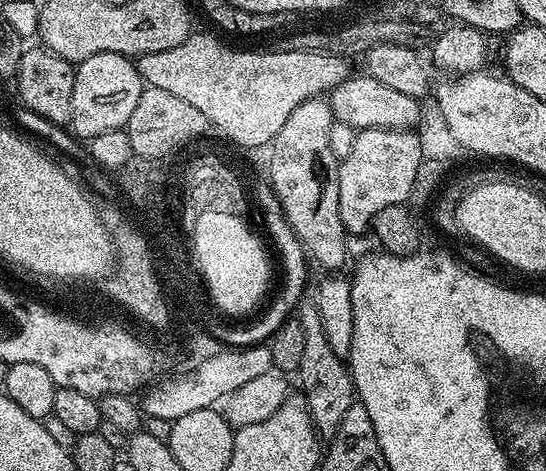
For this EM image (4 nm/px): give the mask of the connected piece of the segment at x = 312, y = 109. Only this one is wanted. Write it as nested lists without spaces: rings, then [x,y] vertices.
[[[325,97],[310,98],[302,102],[284,128],[276,132],[268,150],[269,185],[280,200],[282,210],[294,234],[307,255],[314,258],[326,272],[338,272],[346,262],[348,235],[340,220],[339,159],[330,147],[330,133],[334,127],[334,112]]]

